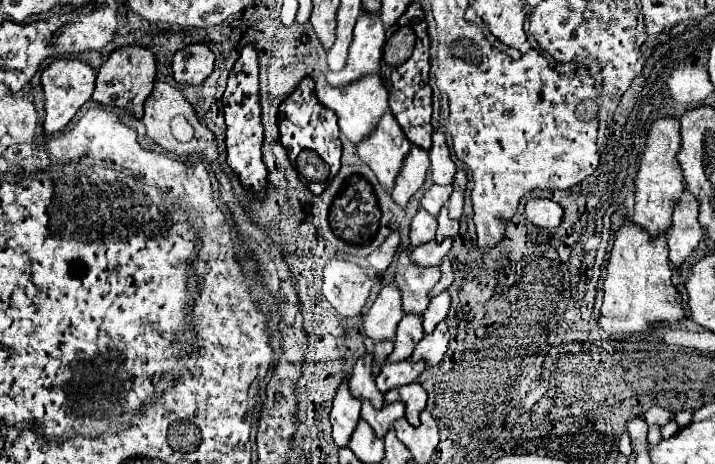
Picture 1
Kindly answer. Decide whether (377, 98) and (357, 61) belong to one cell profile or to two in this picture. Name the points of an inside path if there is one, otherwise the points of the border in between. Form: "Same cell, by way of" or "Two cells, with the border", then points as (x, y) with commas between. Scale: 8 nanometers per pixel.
Two cells, with the border (325, 75), (328, 86), (339, 88), (349, 86), (365, 77), (365, 75), (379, 74)

